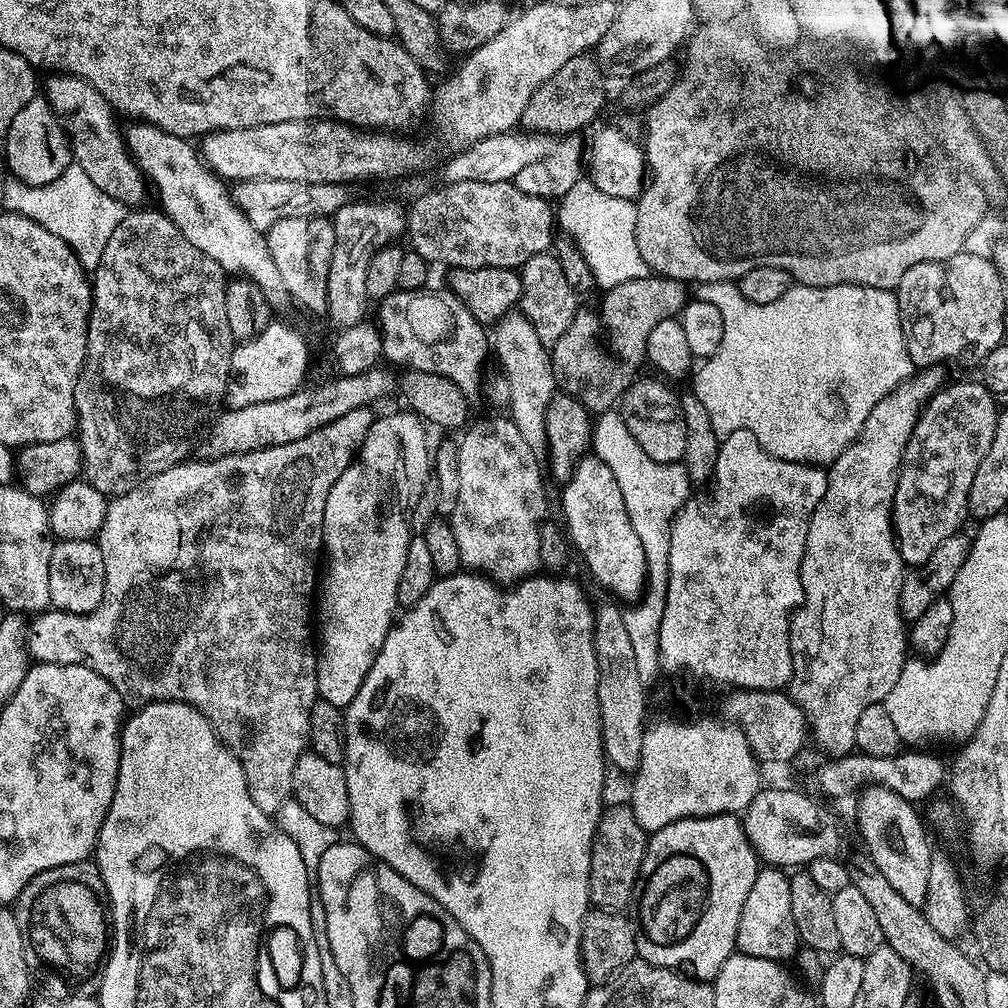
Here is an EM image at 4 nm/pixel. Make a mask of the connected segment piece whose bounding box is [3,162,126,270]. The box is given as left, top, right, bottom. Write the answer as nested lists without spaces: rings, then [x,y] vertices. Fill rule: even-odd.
[[[74,162],[48,185],[32,186],[8,178],[4,184],[4,204],[7,211],[22,214],[50,230],[50,234],[58,234],[58,238],[62,238],[62,242],[70,245],[79,256],[80,265],[86,270],[95,270],[98,262],[102,262],[102,250],[106,250],[110,234],[118,230],[118,222],[122,222],[126,215],[126,205],[98,190],[98,186],[90,182],[86,170]]]

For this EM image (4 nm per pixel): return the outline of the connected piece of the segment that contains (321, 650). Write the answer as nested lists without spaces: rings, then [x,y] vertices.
[[[377,415],[373,419],[370,430],[366,434],[364,444],[359,450],[358,455],[353,459],[352,465],[343,472],[338,478],[338,482],[334,482],[334,486],[330,490],[330,494],[326,498],[326,514],[324,515],[324,546],[323,551],[326,553],[328,560],[328,581],[323,581],[322,595],[318,600],[318,655],[316,658],[316,673],[318,674],[318,686],[316,691],[319,699],[330,702],[334,706],[347,709],[350,702],[354,702],[354,694],[358,694],[358,690],[362,686],[362,682],[366,678],[366,674],[370,670],[370,666],[374,662],[376,652],[382,646],[382,641],[386,635],[386,626],[390,622],[394,609],[397,607],[396,602],[396,579],[398,572],[402,570],[402,562],[406,558],[406,546],[410,542],[414,525],[414,502],[416,501],[416,491],[420,485],[420,477],[422,475],[422,467],[420,468],[420,450],[421,445],[415,435],[407,427],[401,426],[396,422],[389,422],[386,418]]]

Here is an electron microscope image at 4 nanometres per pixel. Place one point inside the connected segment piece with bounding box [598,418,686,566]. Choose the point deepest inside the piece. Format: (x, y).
(653, 486)

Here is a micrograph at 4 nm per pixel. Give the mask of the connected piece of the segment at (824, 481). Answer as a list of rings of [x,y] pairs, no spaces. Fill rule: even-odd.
[[[948,366],[945,368],[919,368],[906,374],[902,382],[895,387],[866,418],[858,432],[858,438],[830,466],[821,477],[820,501],[814,510],[814,514],[809,518],[808,523],[804,525],[804,541],[802,542],[802,554],[798,562],[798,579],[801,583],[799,587],[800,602],[788,614],[789,620],[789,648],[790,648],[790,678],[786,687],[786,693],[790,700],[791,706],[797,707],[802,714],[801,719],[805,726],[805,736],[809,748],[811,759],[816,760],[823,768],[829,770],[839,769],[839,764],[848,756],[848,751],[852,748],[852,743],[857,743],[861,737],[863,726],[868,719],[868,715],[874,710],[885,708],[888,704],[889,697],[894,692],[894,686],[898,684],[898,678],[904,672],[909,671],[912,655],[910,654],[910,638],[914,632],[915,621],[908,612],[910,608],[907,603],[908,585],[912,581],[914,571],[913,564],[905,558],[899,524],[896,518],[896,503],[900,497],[900,490],[904,485],[905,472],[908,464],[912,461],[912,449],[915,447],[921,432],[931,419],[931,414],[936,411],[939,404],[948,397],[957,394],[968,394],[973,391],[973,380],[971,376],[960,366]]]

